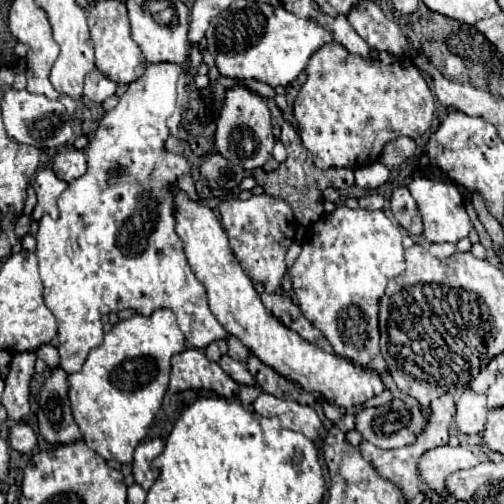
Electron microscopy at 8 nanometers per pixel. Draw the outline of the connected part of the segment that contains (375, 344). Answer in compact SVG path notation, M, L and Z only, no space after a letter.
M337 205L335 211L321 215L313 225L307 227L307 233L301 241L301 255L289 267L289 277L293 281L293 293L297 305L301 307L307 321L311 321L331 343L337 355L351 359L355 363L367 365L375 359L379 351L379 301L385 293L387 281L405 271L401 229L396 221L389 219L385 211L365 211L349 209Z

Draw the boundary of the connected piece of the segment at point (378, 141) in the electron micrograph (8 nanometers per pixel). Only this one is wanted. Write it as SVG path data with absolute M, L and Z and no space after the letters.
M333 41L333 45L323 45L313 53L309 59L309 65L305 67L307 81L303 83L295 105L293 115L299 125L299 137L311 157L311 161L319 169L329 167L347 167L347 169L359 169L365 165L371 165L379 159L383 147L397 139L397 137L419 137L431 127L435 101L433 93L419 73L417 67L411 63L395 63L395 65L383 65L383 61L375 59L363 59L359 55L349 53L341 43Z

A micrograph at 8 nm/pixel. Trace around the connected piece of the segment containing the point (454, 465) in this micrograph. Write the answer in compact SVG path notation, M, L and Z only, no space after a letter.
M441 445L425 451L417 463L423 481L441 497L445 497L445 479L457 469L469 469L479 463L477 455L467 447Z

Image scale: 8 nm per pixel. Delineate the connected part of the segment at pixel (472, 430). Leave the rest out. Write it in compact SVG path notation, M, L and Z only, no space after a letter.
M465 391L461 399L457 401L457 415L455 423L461 433L465 435L475 435L481 433L487 421L487 397L479 395L475 391Z

